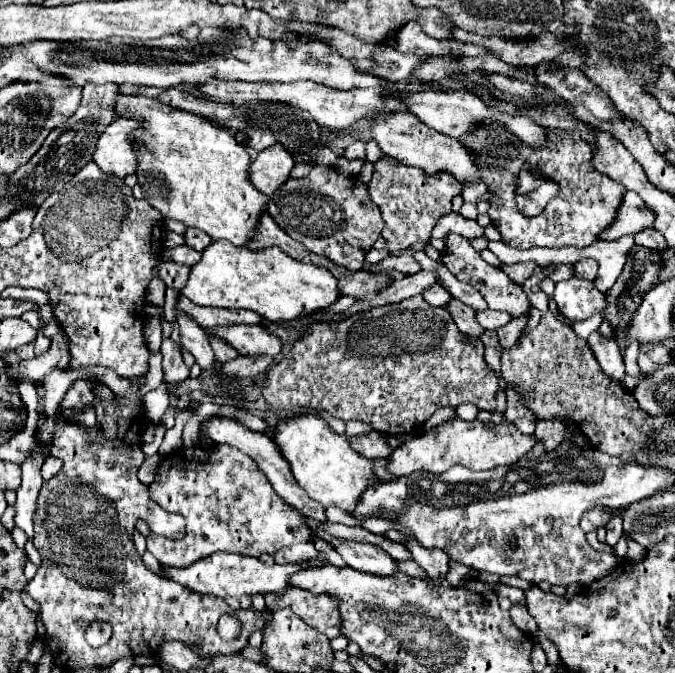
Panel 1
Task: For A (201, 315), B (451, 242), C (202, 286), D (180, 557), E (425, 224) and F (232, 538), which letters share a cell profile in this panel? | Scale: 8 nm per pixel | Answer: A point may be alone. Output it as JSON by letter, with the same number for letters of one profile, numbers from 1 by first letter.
{"A":1,"B":2,"C":3,"D":4,"E":5,"F":4}

